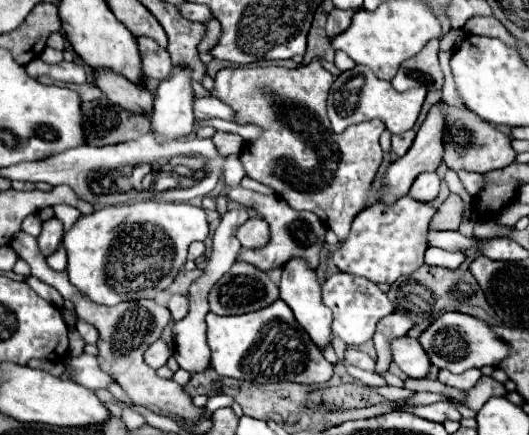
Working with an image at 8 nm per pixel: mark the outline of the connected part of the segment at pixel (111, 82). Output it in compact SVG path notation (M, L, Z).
M109 69L95 71L95 85L103 91L107 99L111 99L115 105L123 107L129 113L151 115L153 111L153 95L145 87L131 83Z

